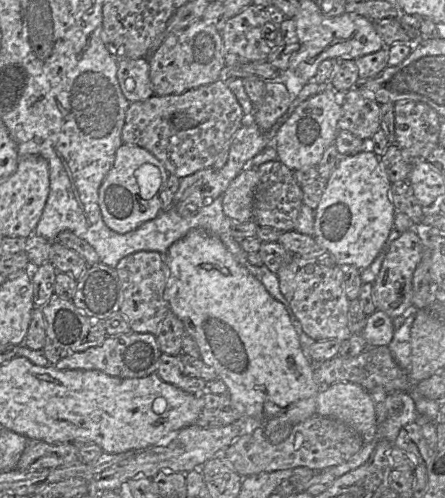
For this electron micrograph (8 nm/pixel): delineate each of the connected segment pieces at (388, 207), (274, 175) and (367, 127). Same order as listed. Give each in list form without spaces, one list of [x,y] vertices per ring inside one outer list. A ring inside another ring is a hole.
[[[372,151],[340,157],[315,209],[313,233],[318,246],[333,257],[336,265],[350,265],[361,270],[370,266],[377,257],[393,229],[396,210],[390,198],[390,188],[387,174]]]
[[[278,159],[257,167],[258,183],[255,190],[252,220],[260,227],[269,227],[280,232],[295,229],[302,202],[301,187],[295,180],[293,171]]]
[[[353,87],[341,96],[341,116],[337,127],[340,131],[347,131],[357,138],[370,139],[380,129],[380,105],[374,100],[372,92]]]

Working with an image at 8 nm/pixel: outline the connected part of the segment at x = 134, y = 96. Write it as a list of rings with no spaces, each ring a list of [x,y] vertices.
[[[148,57],[118,59],[117,79],[130,103],[144,101],[154,94],[149,79]]]

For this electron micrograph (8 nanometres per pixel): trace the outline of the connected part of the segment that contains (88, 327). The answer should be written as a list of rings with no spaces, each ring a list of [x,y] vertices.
[[[53,294],[41,310],[46,323],[46,342],[42,351],[50,364],[54,365],[73,353],[99,346],[107,337],[104,322],[84,314],[72,300],[63,300]]]

